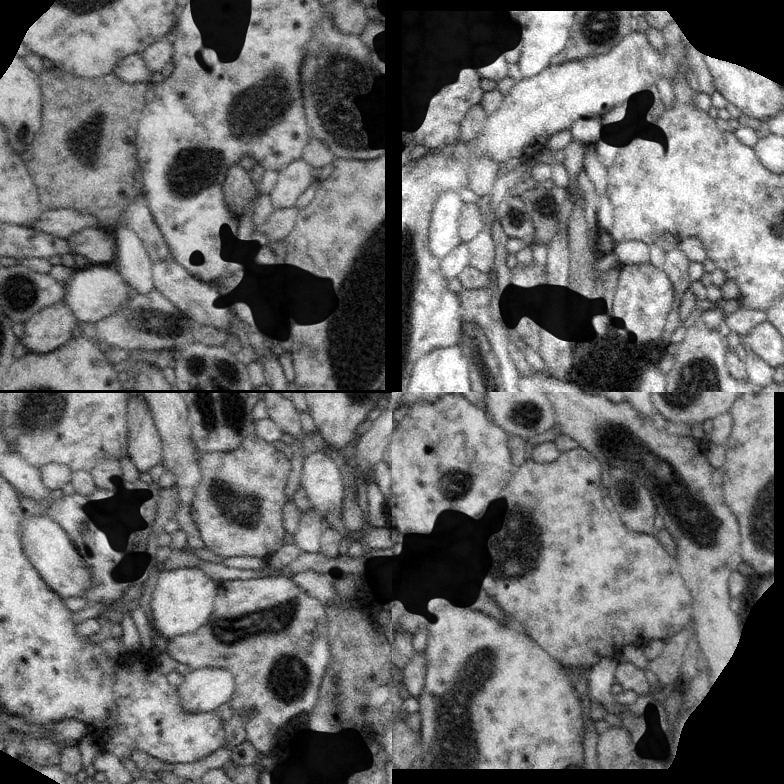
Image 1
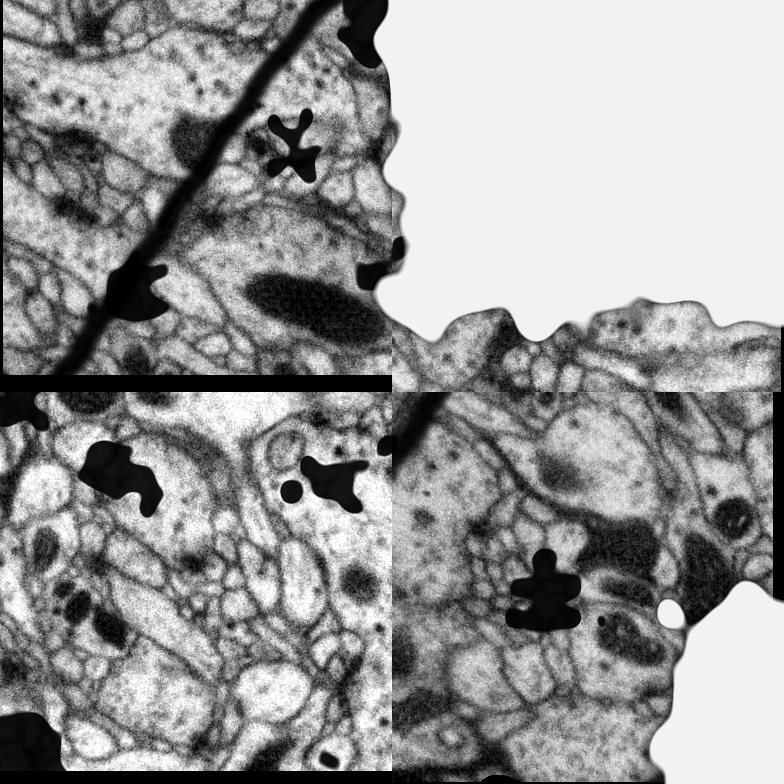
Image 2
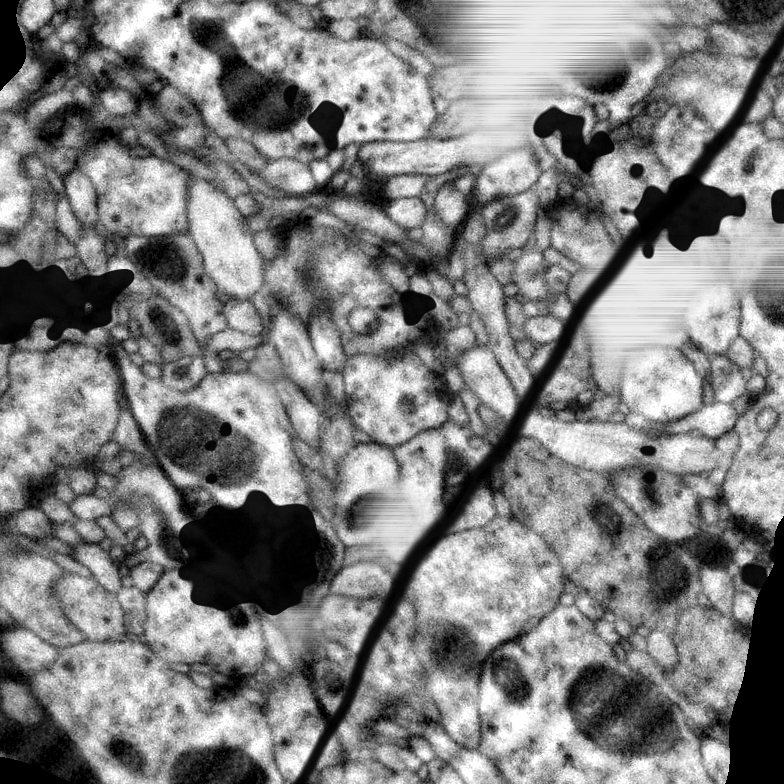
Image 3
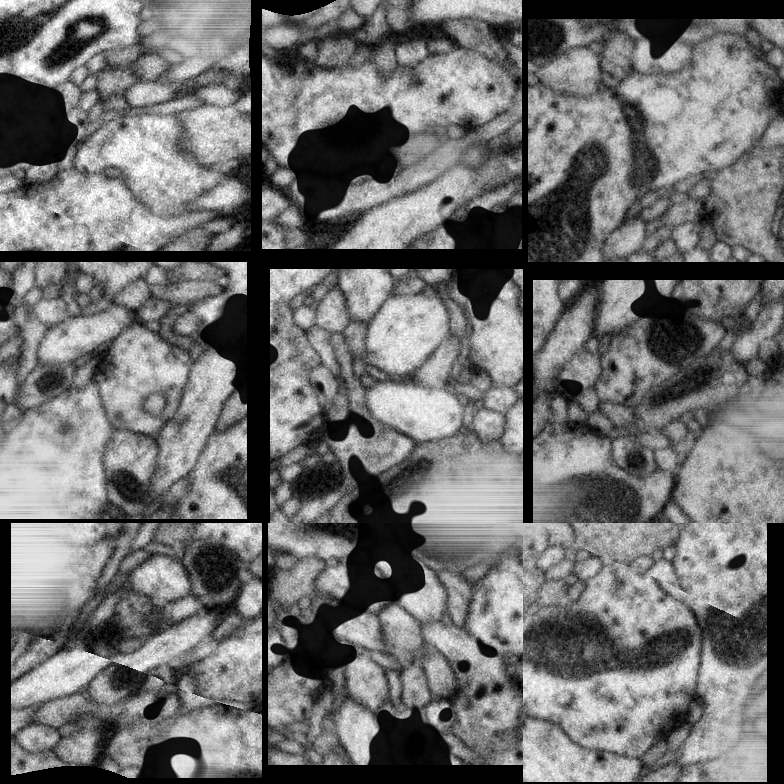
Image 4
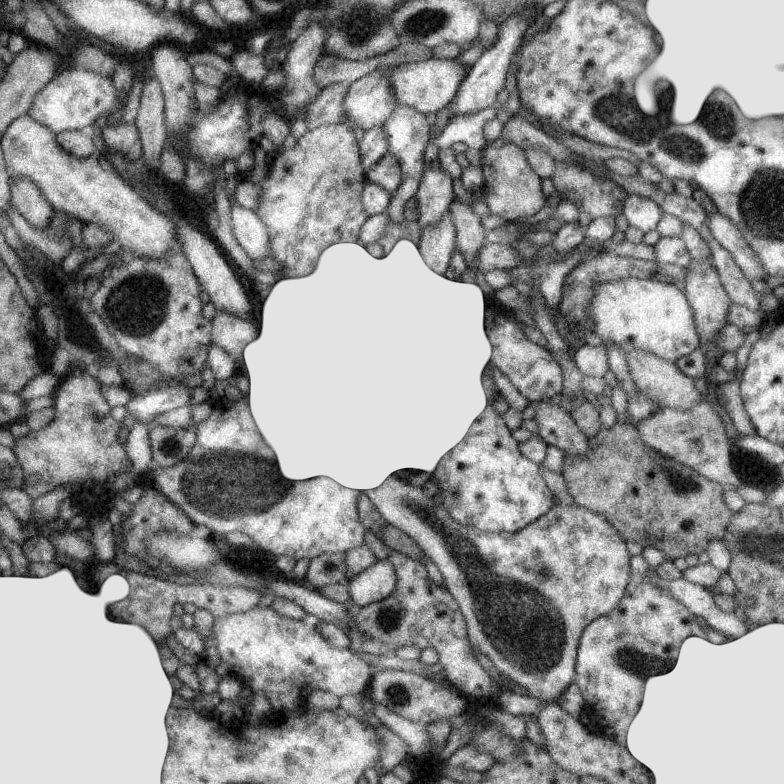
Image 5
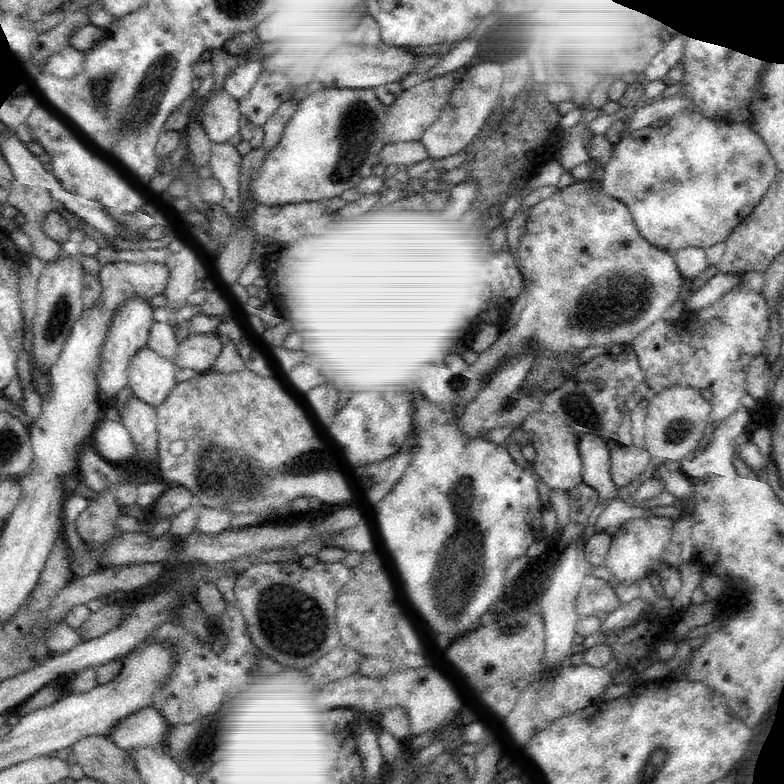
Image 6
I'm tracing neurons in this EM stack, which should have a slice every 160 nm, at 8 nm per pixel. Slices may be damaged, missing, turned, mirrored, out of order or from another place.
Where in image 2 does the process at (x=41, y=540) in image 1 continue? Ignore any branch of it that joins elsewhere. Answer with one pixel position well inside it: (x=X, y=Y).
(x=305, y=598)

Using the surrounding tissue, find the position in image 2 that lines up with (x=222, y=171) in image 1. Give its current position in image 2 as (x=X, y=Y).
(x=265, y=111)

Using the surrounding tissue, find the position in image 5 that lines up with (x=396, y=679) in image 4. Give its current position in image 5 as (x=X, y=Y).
(x=407, y=170)

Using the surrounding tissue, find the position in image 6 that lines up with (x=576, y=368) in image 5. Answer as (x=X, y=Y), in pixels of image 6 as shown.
(x=368, y=209)

